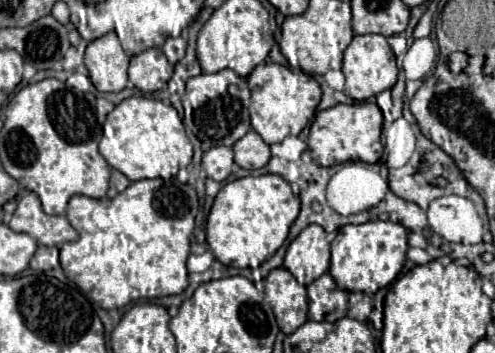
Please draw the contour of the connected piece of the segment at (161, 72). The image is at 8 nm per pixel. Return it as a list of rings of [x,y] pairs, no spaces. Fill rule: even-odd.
[[[148,48],[146,52],[130,58],[128,78],[142,92],[156,92],[172,78],[174,66],[166,60],[160,48]]]

